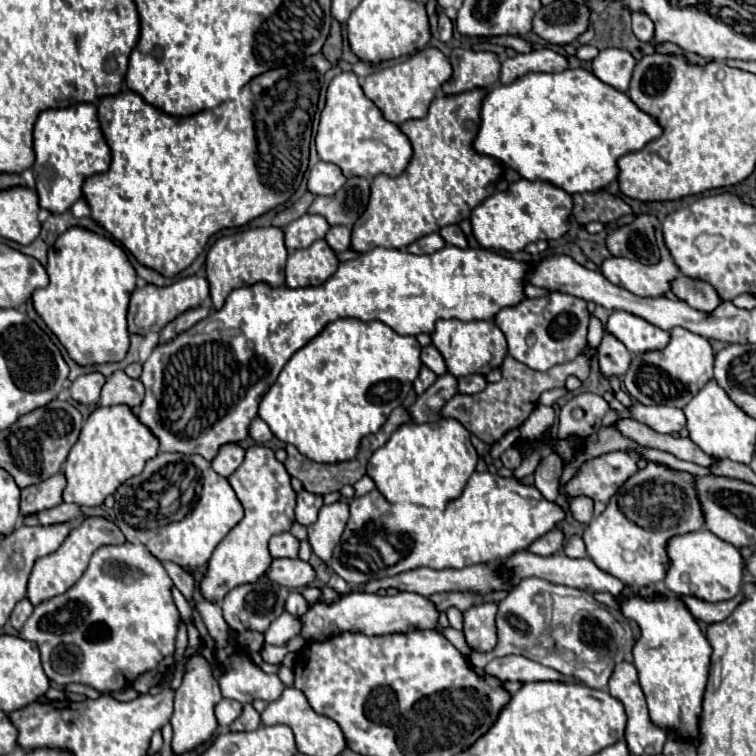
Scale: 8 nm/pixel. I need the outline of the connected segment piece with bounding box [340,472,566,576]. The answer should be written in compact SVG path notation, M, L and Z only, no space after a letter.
M474 472L464 488L464 494L450 502L446 510L432 510L416 504L390 504L378 490L354 498L350 506L350 520L340 542L350 542L350 538L362 530L388 530L400 534L406 542L410 542L410 552L406 552L402 562L396 562L390 570L386 570L386 574L394 576L420 566L444 570L504 560L514 552L526 550L536 538L554 530L564 518L566 512L556 502L546 500L536 486L490 472Z

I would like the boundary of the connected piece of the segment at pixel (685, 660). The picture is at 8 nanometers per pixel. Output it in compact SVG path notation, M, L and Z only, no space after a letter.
M656 592L654 600L646 600L640 594L634 596L618 596L620 612L640 626L640 638L634 644L634 666L638 668L640 686L646 694L646 702L650 708L650 718L660 728L676 728L678 736L692 738L696 742L698 738L698 716L700 716L700 704L702 694L708 680L708 666L710 666L710 644L706 642L706 636L702 634L696 618L686 610L686 604L680 596L672 596L668 592Z

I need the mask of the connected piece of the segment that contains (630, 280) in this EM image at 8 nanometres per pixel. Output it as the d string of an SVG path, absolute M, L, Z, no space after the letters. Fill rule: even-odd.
M660 228L656 229L655 236L661 254L660 262L656 266L644 266L636 260L610 256L600 266L602 276L612 284L630 290L636 296L662 296L664 292L668 292L668 282L680 272L670 258Z

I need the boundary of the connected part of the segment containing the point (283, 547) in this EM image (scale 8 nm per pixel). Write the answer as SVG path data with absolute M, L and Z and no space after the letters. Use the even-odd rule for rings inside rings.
M282 532L270 538L272 558L298 558L298 540L290 532Z

